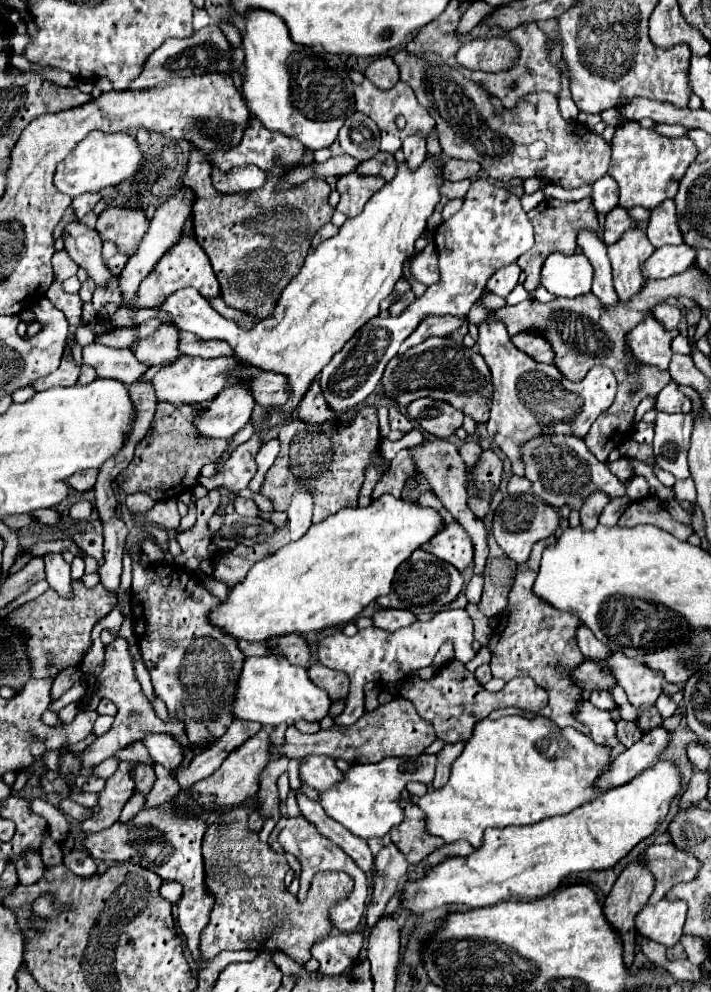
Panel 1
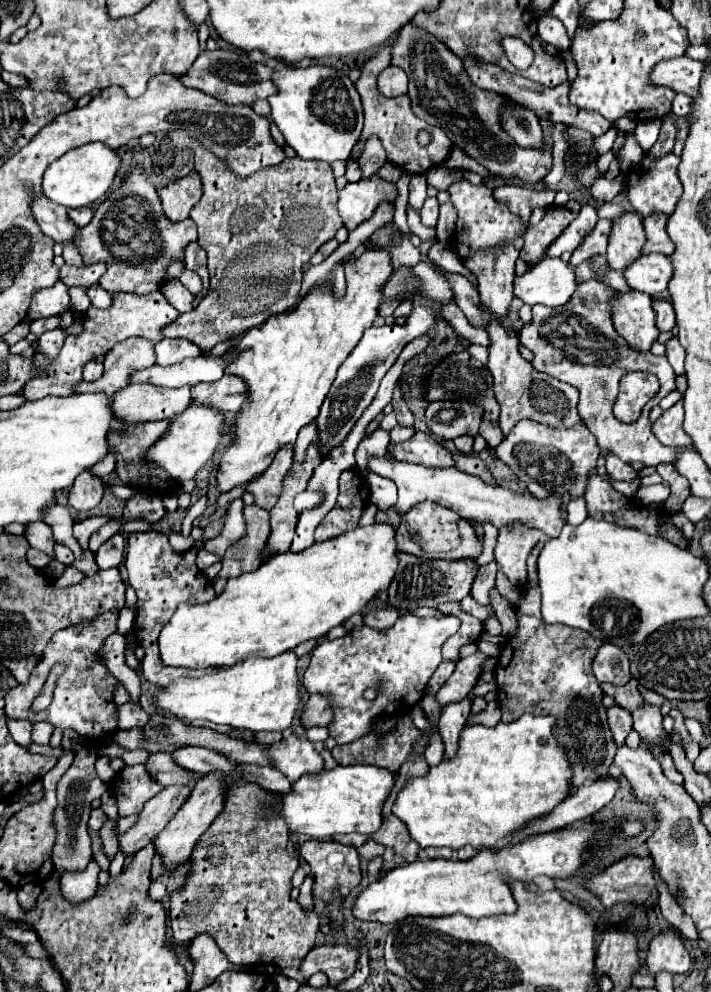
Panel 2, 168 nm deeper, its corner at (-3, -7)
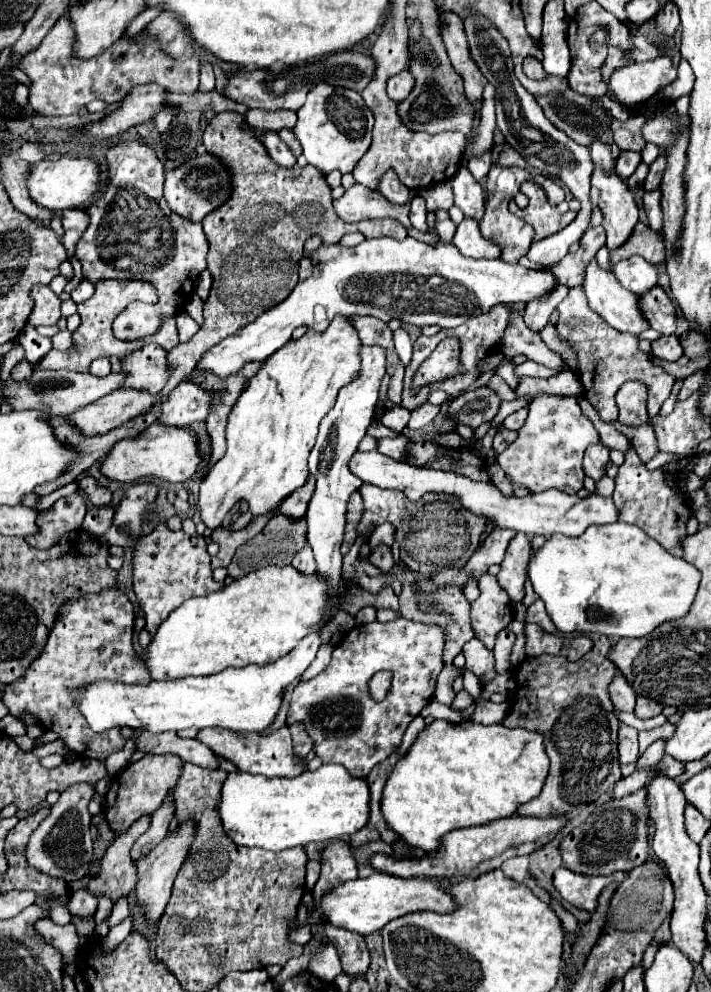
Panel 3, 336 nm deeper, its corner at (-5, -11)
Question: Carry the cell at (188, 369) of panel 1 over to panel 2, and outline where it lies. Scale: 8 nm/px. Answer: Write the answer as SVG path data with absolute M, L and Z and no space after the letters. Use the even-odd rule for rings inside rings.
M132 383L124 389L116 391L112 397L114 419L124 423L144 423L144 421L160 421L180 415L186 407L192 405L190 387L166 389L150 383Z

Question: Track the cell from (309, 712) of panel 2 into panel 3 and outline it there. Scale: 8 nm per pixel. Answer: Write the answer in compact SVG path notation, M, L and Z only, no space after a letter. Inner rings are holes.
M304 723L290 725L290 733L292 733L292 741L296 745L296 753L300 753L300 757L306 757L312 751L312 739L310 739Z

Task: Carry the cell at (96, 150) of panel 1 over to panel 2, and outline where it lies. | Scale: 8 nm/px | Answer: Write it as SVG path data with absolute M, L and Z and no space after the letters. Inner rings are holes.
M104 143L82 145L78 149L68 151L66 155L62 155L58 161L54 161L44 171L42 193L50 201L54 201L58 205L64 205L68 209L86 207L86 205L94 203L94 201L102 199L108 193L118 167L120 167L120 157L110 147L106 147Z

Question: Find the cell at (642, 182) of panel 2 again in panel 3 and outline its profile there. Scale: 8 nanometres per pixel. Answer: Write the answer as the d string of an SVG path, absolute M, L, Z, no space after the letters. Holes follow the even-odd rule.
M654 189L654 191L646 191L644 193L644 211L650 219L650 227L654 231L660 231L664 227L664 213L662 213L662 191Z

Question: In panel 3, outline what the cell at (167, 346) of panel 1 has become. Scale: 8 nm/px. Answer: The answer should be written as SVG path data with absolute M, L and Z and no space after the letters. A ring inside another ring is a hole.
M34 371L32 379L28 383L22 381L6 381L4 387L4 401L8 401L16 411L22 409L40 409L44 413L44 417L48 415L70 415L94 401L98 401L100 397L112 393L114 389L118 389L124 381L126 381L128 373L110 373L106 377L96 377L90 373L64 373L64 371Z

